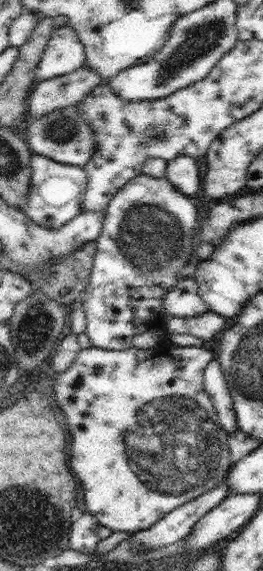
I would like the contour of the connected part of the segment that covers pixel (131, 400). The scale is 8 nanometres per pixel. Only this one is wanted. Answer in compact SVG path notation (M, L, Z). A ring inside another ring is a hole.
M165 340L163 347L159 344L151 349L138 349L131 347L123 351L99 349L88 347L81 349L73 363L63 372L57 373L55 377L55 393L52 403L57 406L65 416L67 429L71 432L71 459L69 465L73 473L77 475L87 509L97 518L98 523L111 529L111 532L137 533L139 530L149 529L156 521L159 521L171 510L199 497L219 484L232 469L228 449L228 438L230 434L220 425L216 410L212 405L209 394L204 386L204 371L211 362L211 353L201 346L182 347Z

